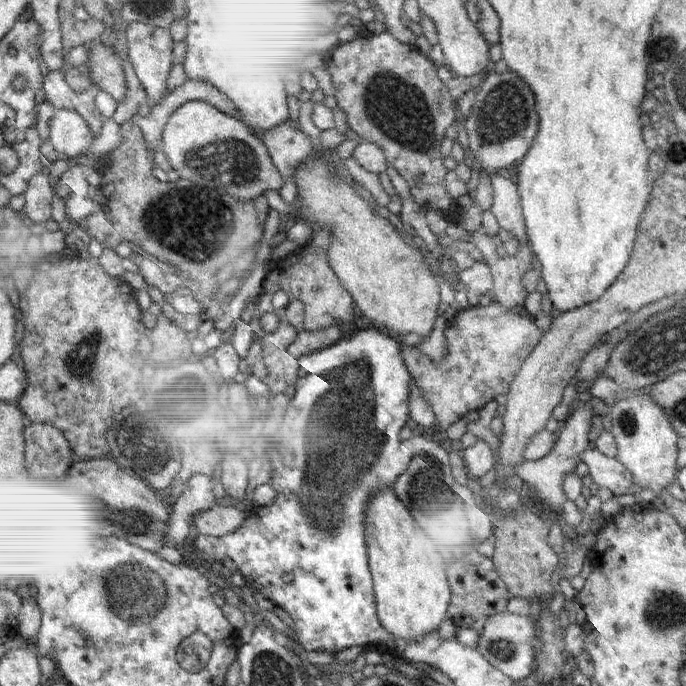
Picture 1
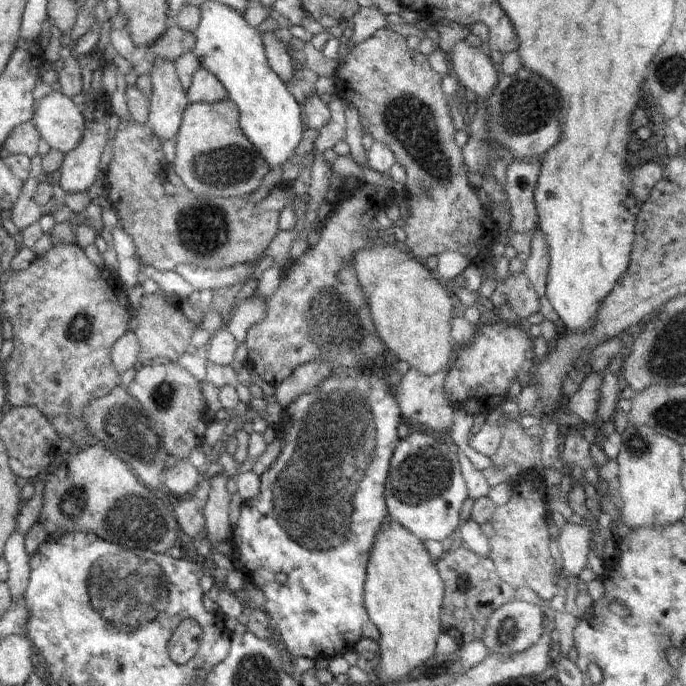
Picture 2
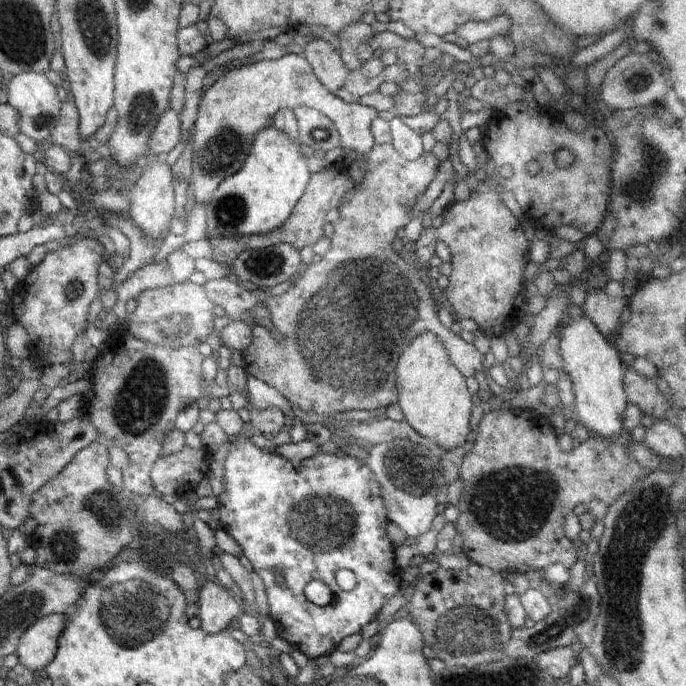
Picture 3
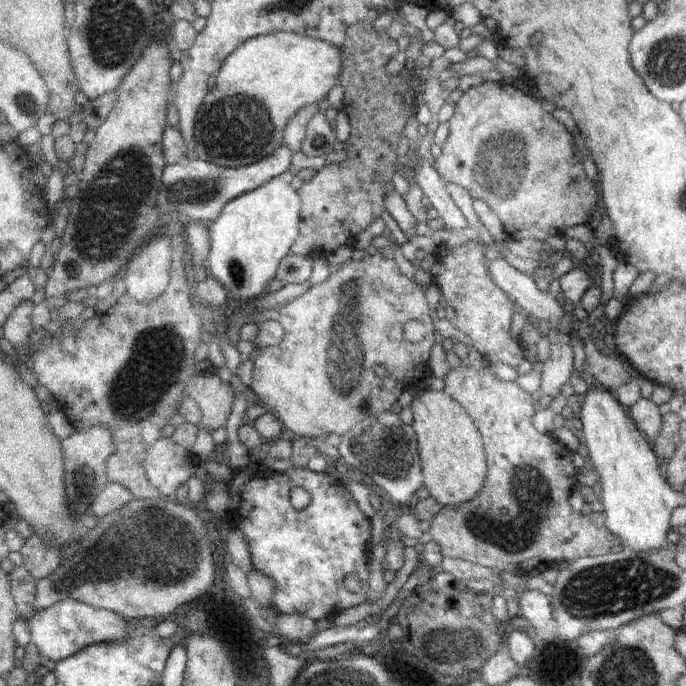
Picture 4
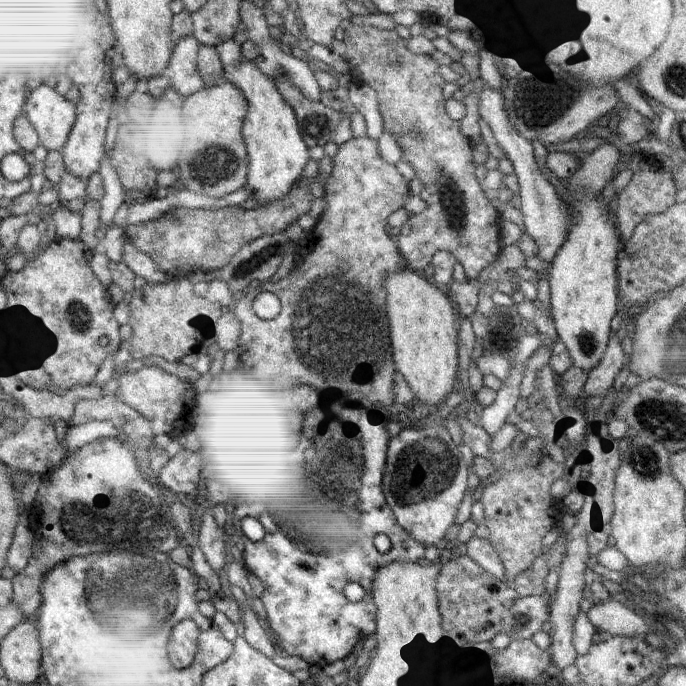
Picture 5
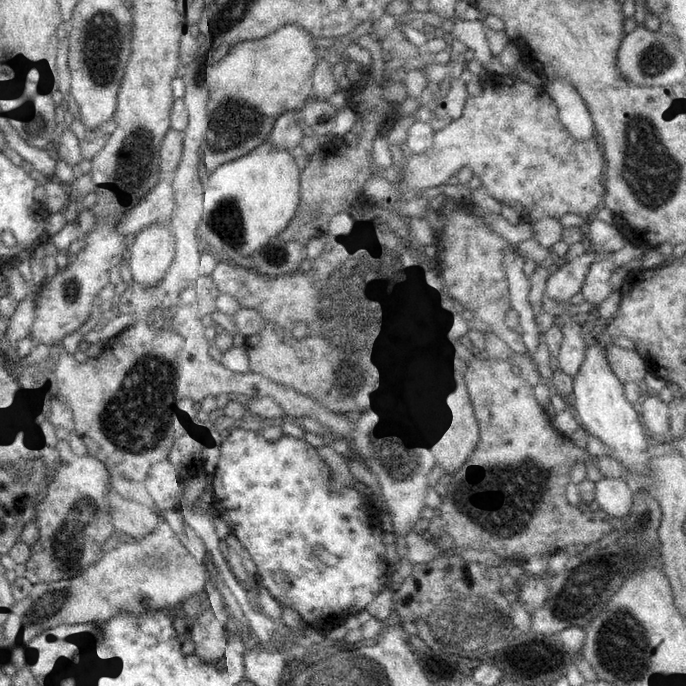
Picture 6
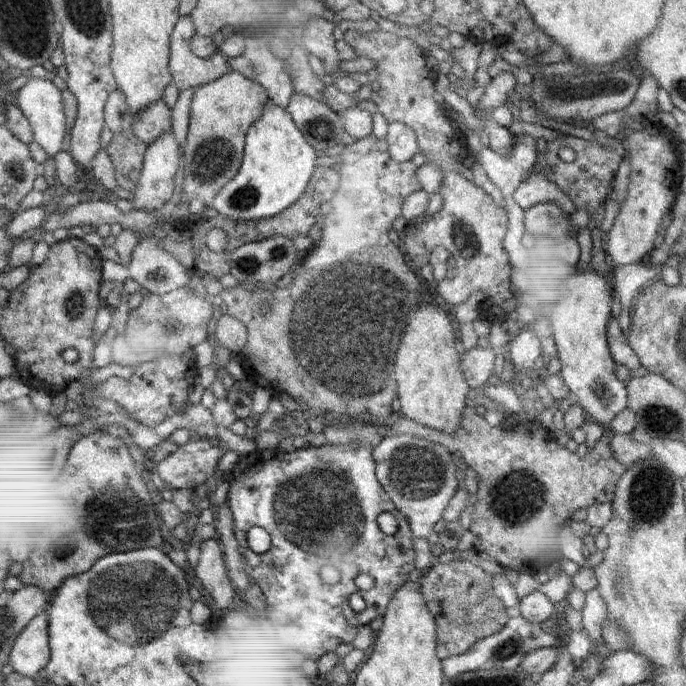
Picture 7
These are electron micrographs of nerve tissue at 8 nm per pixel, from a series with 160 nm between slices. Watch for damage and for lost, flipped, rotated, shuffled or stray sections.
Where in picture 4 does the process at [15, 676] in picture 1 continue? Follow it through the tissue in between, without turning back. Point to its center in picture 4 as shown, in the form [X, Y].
[60, 632]

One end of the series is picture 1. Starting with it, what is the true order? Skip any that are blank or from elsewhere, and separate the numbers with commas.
1, 2, 5, 7, 3, 6, 4

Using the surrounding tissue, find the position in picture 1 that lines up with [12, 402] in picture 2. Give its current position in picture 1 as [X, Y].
[19, 408]

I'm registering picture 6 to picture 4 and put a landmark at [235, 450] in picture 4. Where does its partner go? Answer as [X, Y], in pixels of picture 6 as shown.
[235, 436]

